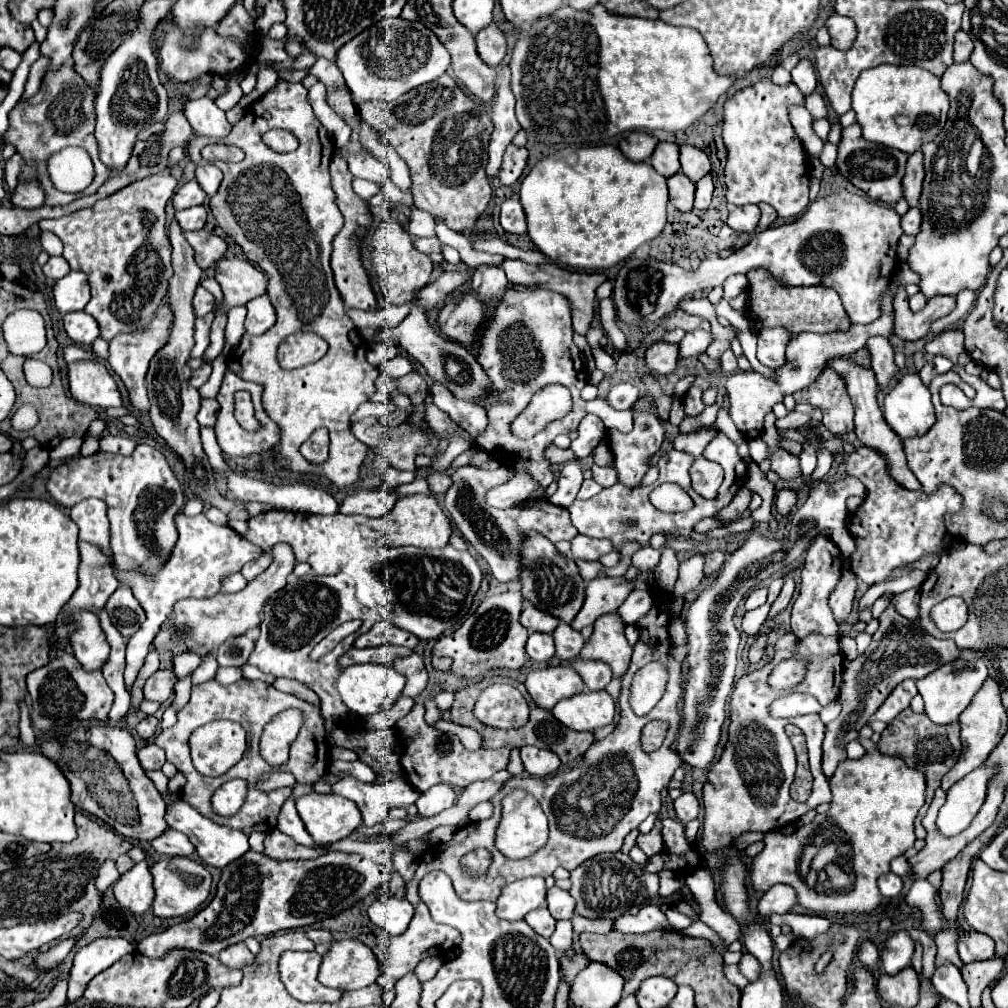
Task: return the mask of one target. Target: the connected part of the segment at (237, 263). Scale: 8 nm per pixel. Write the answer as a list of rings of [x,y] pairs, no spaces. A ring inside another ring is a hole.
[[[221,259],[215,265],[215,281],[221,285],[223,311],[247,305],[267,289],[267,275],[245,259]]]

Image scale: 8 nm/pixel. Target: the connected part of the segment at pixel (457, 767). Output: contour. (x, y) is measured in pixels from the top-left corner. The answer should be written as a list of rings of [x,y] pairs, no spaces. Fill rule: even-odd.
[[[413,705],[413,709],[397,721],[395,733],[401,743],[401,769],[405,779],[417,789],[417,791],[427,791],[433,785],[439,783],[449,783],[453,787],[467,787],[471,781],[477,781],[479,777],[491,777],[495,771],[507,769],[509,763],[509,753],[513,747],[503,745],[499,749],[491,751],[469,751],[463,747],[461,739],[453,733],[441,733],[435,727],[427,725],[425,719],[425,707],[423,705]]]

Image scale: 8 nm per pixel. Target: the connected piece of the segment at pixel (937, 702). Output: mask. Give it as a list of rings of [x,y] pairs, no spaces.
[[[965,653],[959,659],[955,659],[947,665],[941,665],[937,671],[933,671],[931,675],[917,681],[919,695],[925,701],[925,715],[937,725],[949,725],[949,723],[957,721],[959,715],[969,707],[973,695],[977,693],[977,689],[983,685],[985,679],[987,679],[985,661],[965,657]]]

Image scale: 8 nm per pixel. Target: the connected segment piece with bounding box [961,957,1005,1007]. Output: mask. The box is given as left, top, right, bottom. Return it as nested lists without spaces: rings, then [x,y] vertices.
[[[995,957],[989,959],[989,961],[969,963],[961,969],[961,975],[963,975],[963,979],[967,983],[967,989],[969,989],[969,1005],[971,1007],[981,1005],[983,989],[988,987],[993,979],[997,979],[1001,975],[1004,965],[1004,959]]]

